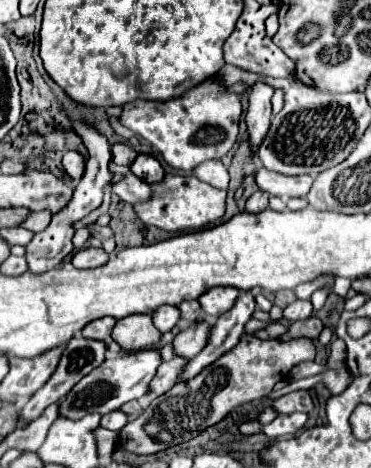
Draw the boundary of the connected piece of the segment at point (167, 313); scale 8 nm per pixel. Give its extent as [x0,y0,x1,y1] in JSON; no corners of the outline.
[153,305,181,333]

